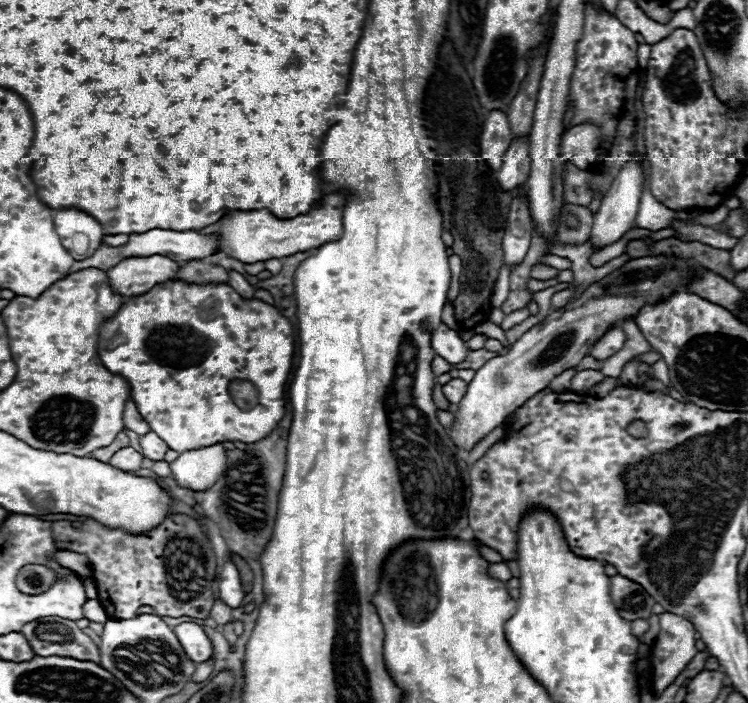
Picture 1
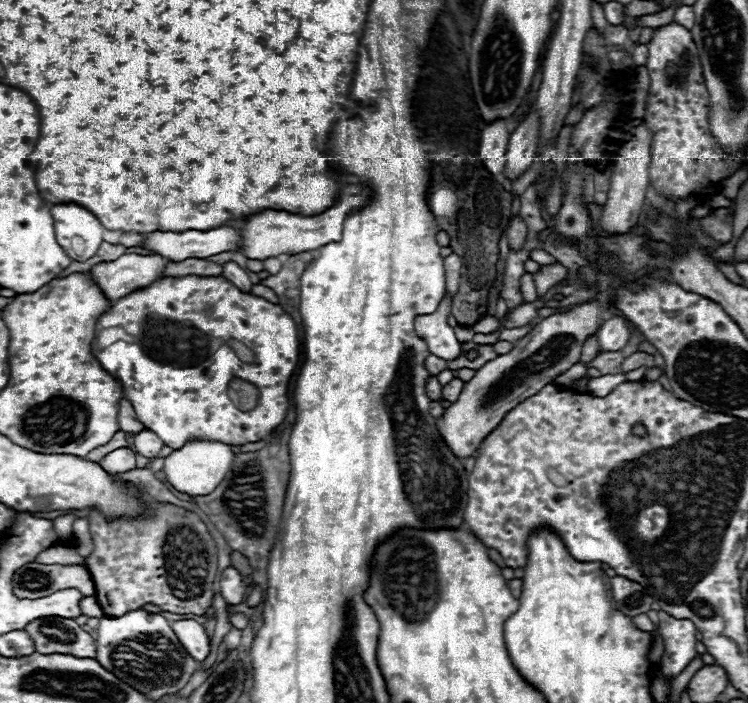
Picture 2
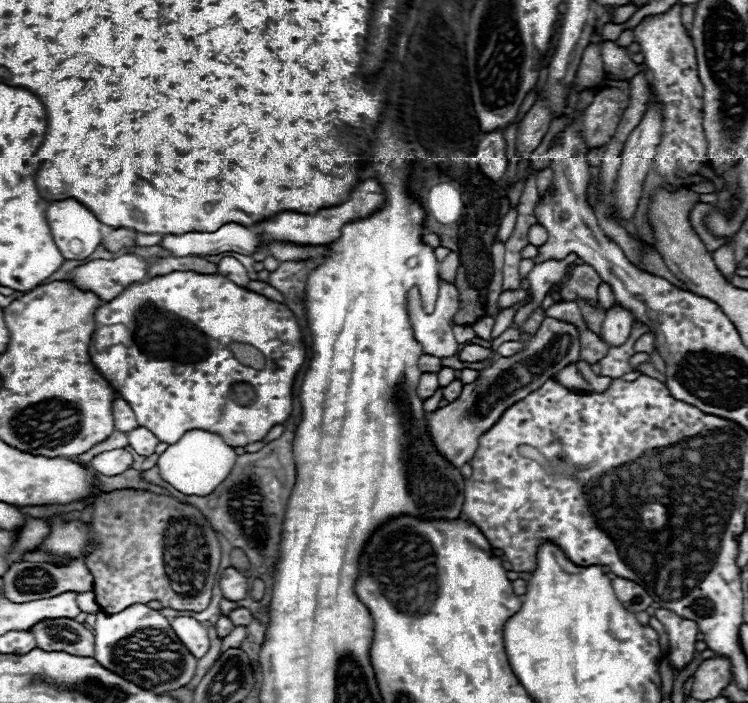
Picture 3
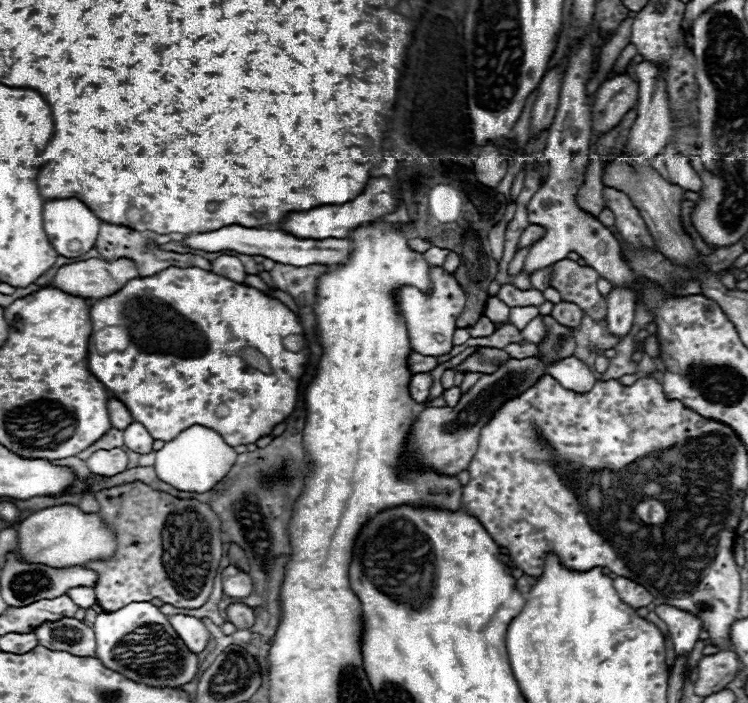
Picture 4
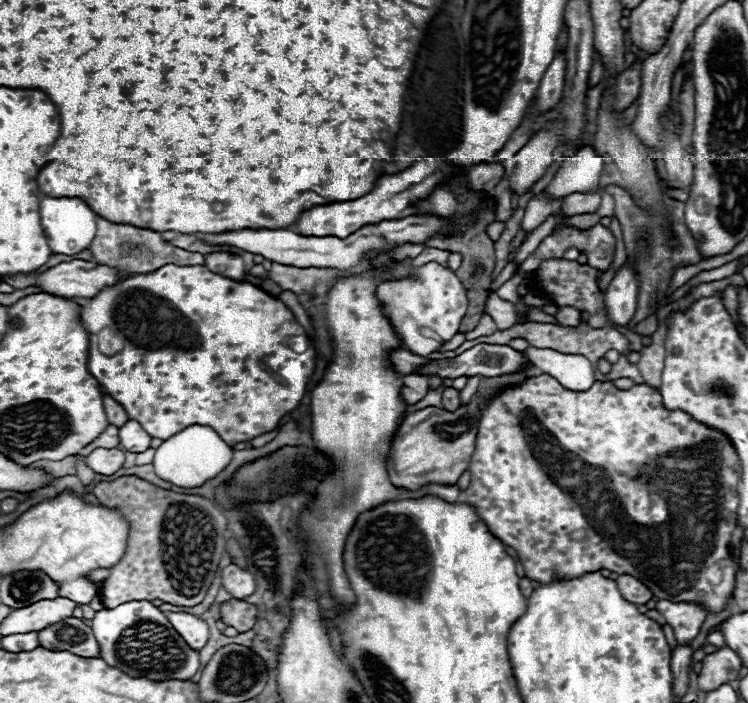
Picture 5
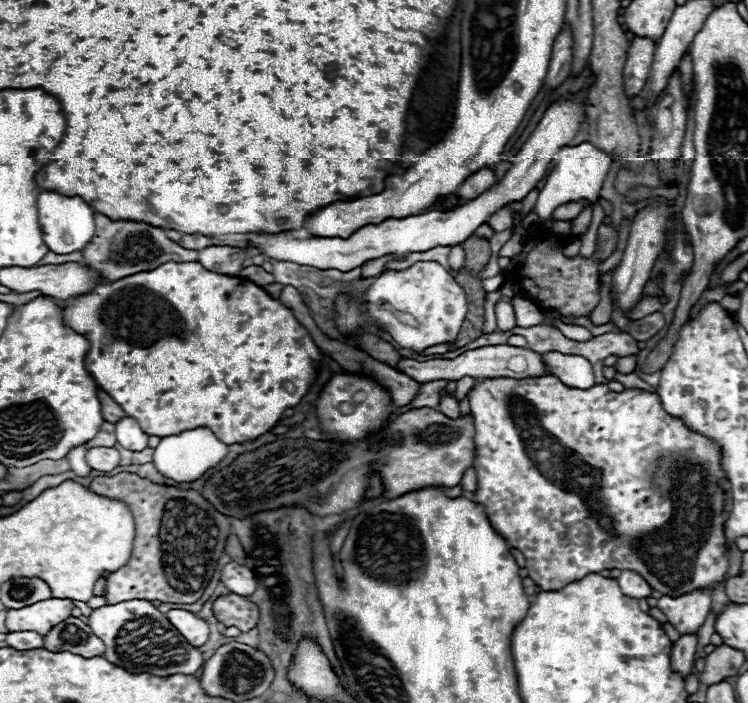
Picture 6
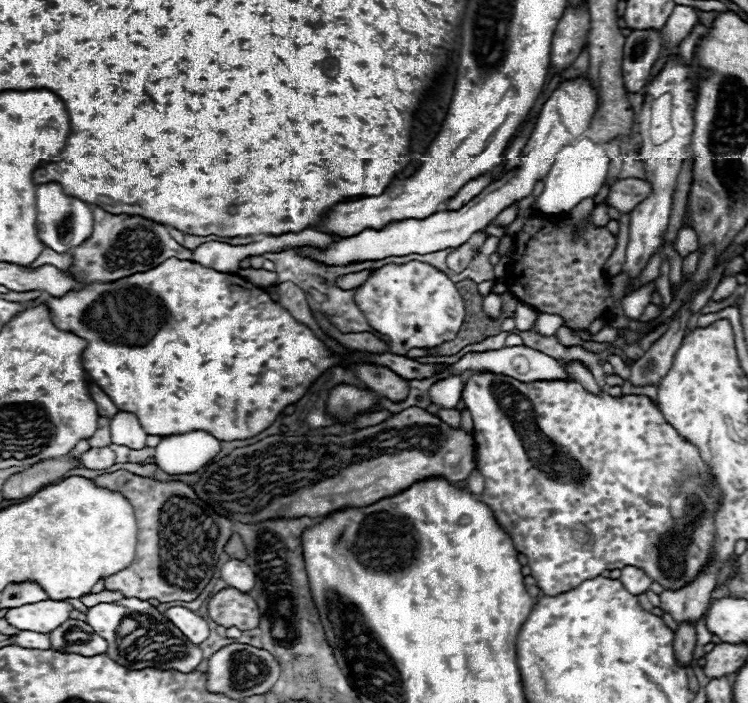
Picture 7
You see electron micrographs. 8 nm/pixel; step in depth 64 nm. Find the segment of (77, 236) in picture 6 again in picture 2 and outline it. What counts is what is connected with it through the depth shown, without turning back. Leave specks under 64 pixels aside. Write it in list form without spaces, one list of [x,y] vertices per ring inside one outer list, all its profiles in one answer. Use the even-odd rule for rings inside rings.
[[[64,204],[52,206],[50,214],[54,220],[56,240],[72,260],[84,262],[96,254],[102,242],[104,226],[92,212],[76,204]]]

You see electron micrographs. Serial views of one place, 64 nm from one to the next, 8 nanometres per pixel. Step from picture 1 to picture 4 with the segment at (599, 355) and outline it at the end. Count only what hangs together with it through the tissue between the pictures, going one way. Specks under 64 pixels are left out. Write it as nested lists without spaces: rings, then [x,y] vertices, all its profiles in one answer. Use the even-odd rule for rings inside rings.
[[[612,288],[606,302],[608,302],[608,312],[606,312],[608,332],[618,338],[628,336],[634,322],[634,310],[636,310],[634,294],[630,290]]]

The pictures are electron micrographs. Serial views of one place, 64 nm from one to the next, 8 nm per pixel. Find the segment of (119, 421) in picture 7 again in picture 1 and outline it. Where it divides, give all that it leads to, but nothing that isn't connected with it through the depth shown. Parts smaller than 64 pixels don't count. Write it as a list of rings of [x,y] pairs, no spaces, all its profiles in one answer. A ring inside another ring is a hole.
[[[148,432],[140,438],[140,446],[142,446],[142,454],[150,460],[164,460],[164,454],[168,450],[168,444],[156,434],[156,432]]]

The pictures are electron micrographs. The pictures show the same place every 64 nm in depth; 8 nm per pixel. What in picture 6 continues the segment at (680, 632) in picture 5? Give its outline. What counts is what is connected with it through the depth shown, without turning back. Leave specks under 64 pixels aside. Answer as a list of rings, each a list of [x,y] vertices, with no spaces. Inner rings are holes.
[[[698,590],[692,594],[684,594],[684,598],[662,596],[658,600],[658,608],[666,614],[668,622],[680,634],[696,634],[708,616],[710,592]]]

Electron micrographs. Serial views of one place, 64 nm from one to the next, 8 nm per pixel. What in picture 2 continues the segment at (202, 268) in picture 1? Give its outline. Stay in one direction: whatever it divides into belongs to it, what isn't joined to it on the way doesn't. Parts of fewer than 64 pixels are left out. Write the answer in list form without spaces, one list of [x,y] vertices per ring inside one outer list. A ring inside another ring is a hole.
[[[188,258],[182,262],[168,262],[168,268],[164,272],[166,276],[222,276],[222,266],[200,260],[200,258]]]

